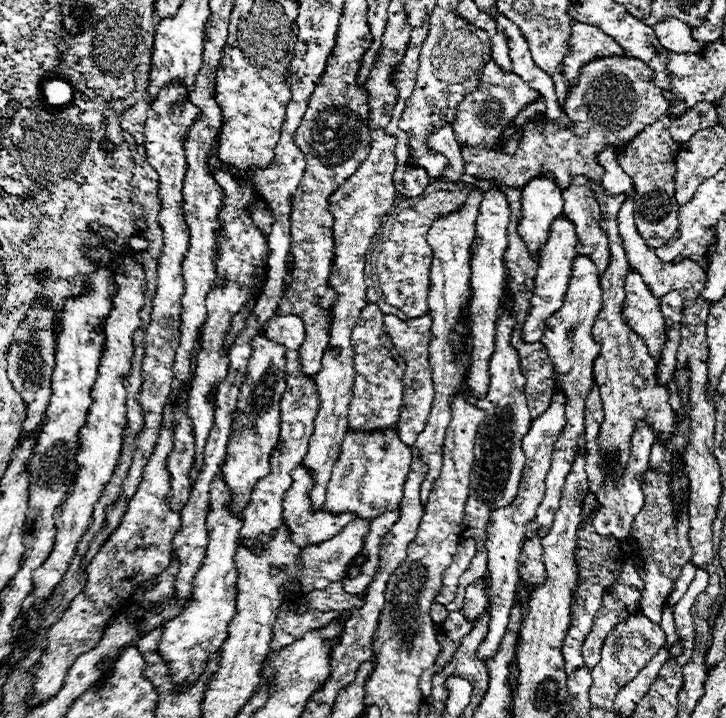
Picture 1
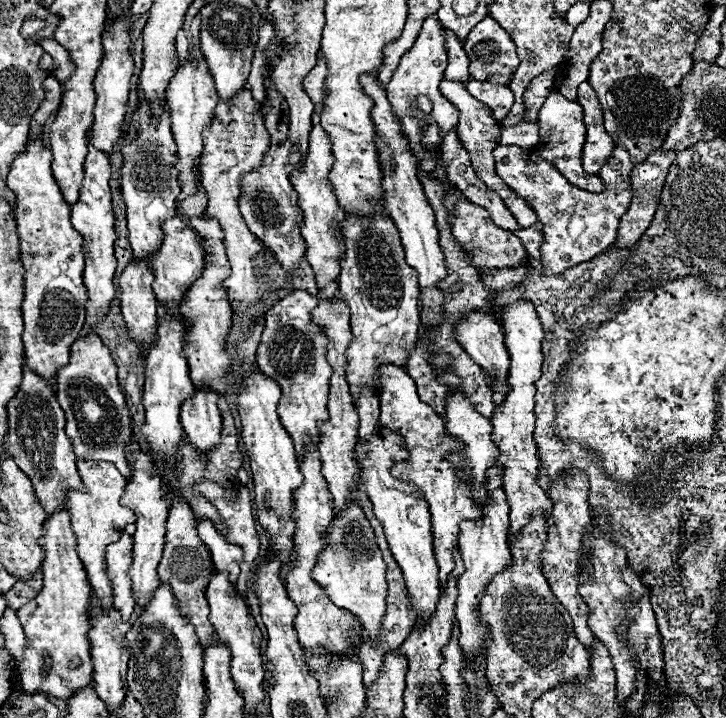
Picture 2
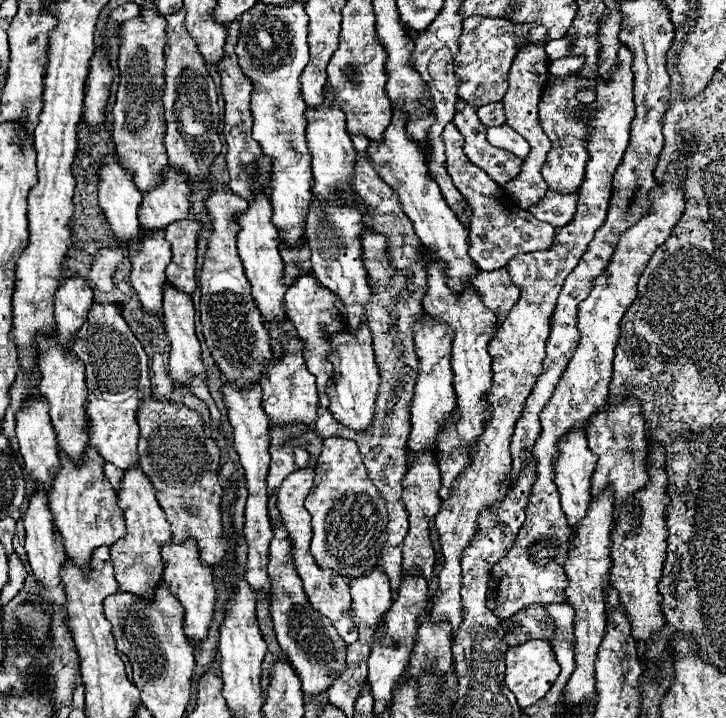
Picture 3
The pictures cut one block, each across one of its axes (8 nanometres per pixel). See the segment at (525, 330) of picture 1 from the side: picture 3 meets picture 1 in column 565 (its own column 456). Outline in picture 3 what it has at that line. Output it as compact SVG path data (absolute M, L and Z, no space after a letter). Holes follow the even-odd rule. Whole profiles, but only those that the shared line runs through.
M394 112L394 118L384 132L382 142L370 142L368 156L372 158L376 170L380 170L380 176L384 182L388 182L400 196L400 202L404 206L404 212L414 224L414 230L418 238L422 240L424 248L434 260L440 260L446 264L444 272L448 276L448 286L452 292L460 294L466 286L472 284L472 280L478 276L478 266L468 256L468 228L456 218L456 214L446 204L438 184L432 180L428 166L424 162L424 156L420 154L420 148L410 142L410 138L404 134L404 114Z

